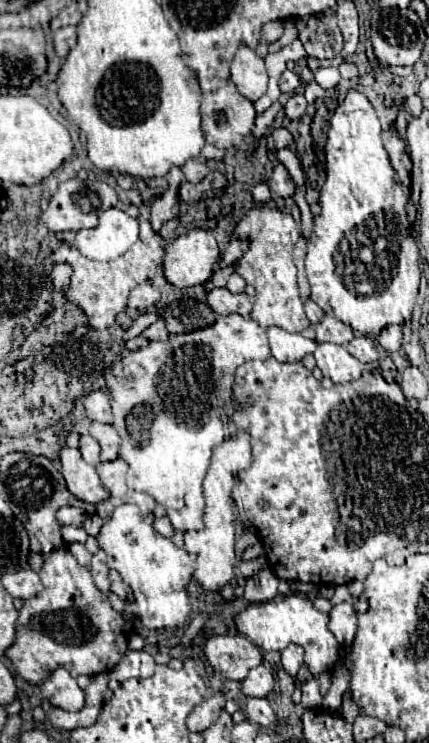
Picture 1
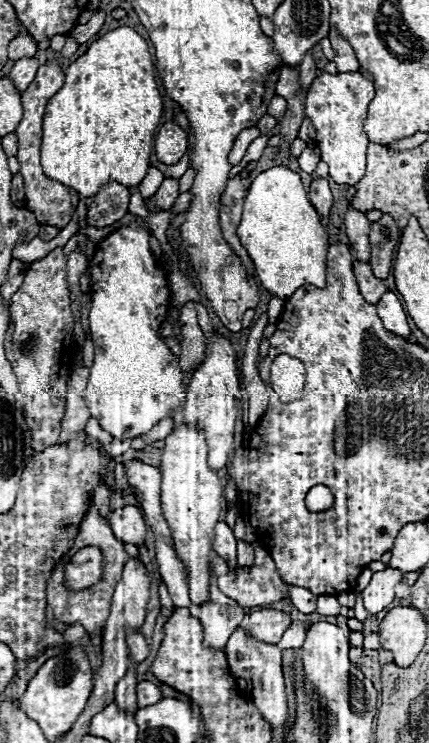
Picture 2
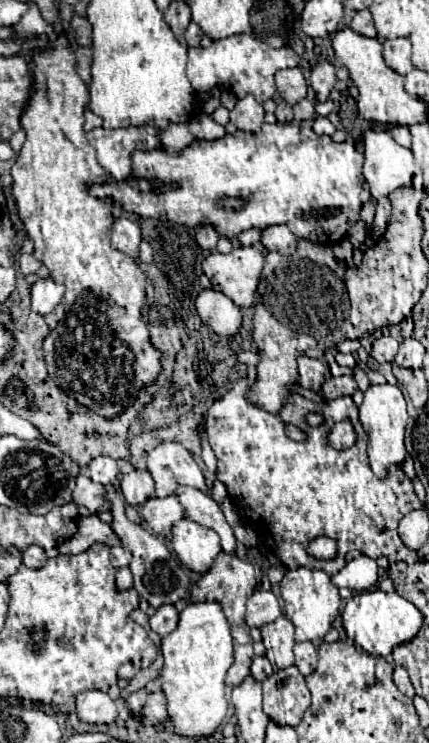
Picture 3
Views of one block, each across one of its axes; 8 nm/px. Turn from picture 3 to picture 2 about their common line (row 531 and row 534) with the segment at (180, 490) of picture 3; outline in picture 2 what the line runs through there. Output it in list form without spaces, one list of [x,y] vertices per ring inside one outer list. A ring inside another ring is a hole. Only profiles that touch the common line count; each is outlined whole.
[[[218,522],[214,526],[214,542],[212,542],[212,550],[222,556],[228,566],[232,568],[238,568],[238,562],[236,562],[236,538],[232,534],[232,530],[226,526],[226,522]]]

